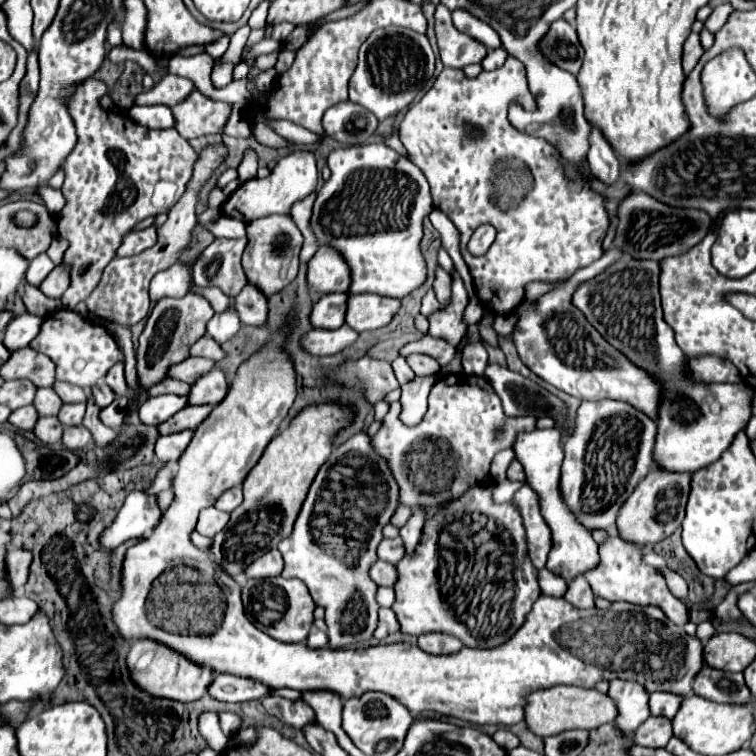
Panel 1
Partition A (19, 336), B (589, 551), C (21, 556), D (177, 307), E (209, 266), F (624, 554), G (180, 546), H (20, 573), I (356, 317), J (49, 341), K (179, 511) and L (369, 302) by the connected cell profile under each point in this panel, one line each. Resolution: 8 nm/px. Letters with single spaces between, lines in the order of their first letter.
A
B
C H
D
E
F
G K
I L
J

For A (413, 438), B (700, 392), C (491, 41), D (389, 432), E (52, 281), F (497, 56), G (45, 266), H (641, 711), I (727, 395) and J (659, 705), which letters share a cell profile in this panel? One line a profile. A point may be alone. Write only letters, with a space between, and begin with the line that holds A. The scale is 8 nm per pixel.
A D
B I
C
E
F
G
H
J

